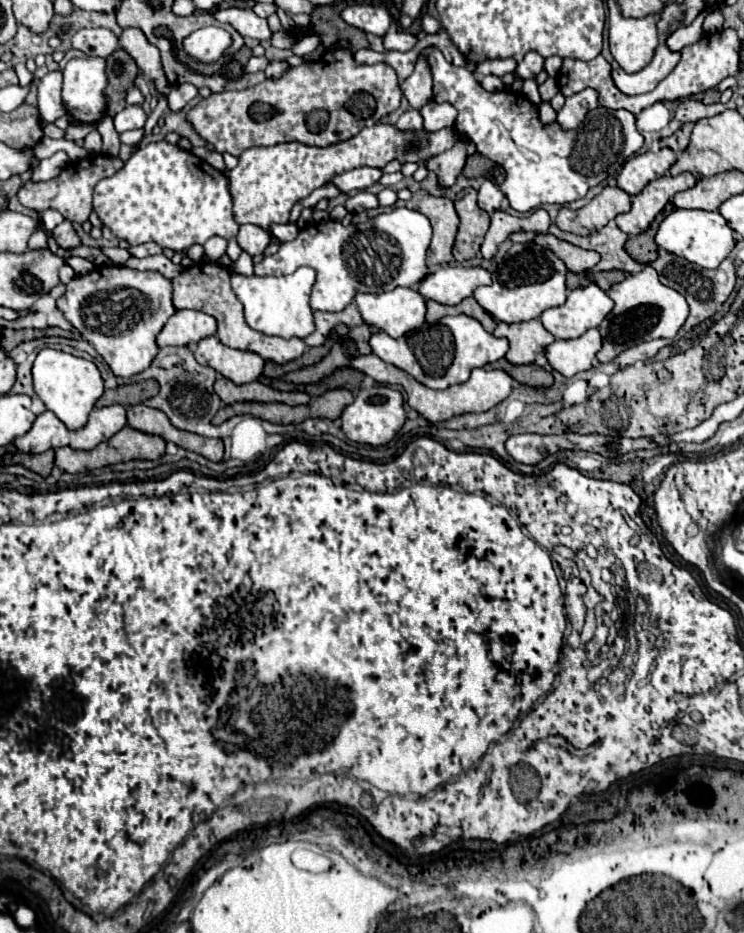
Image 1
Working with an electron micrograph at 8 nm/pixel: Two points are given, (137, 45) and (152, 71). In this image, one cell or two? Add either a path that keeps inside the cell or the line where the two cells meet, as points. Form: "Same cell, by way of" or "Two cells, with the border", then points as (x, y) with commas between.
Same cell, by way of (150, 57)

